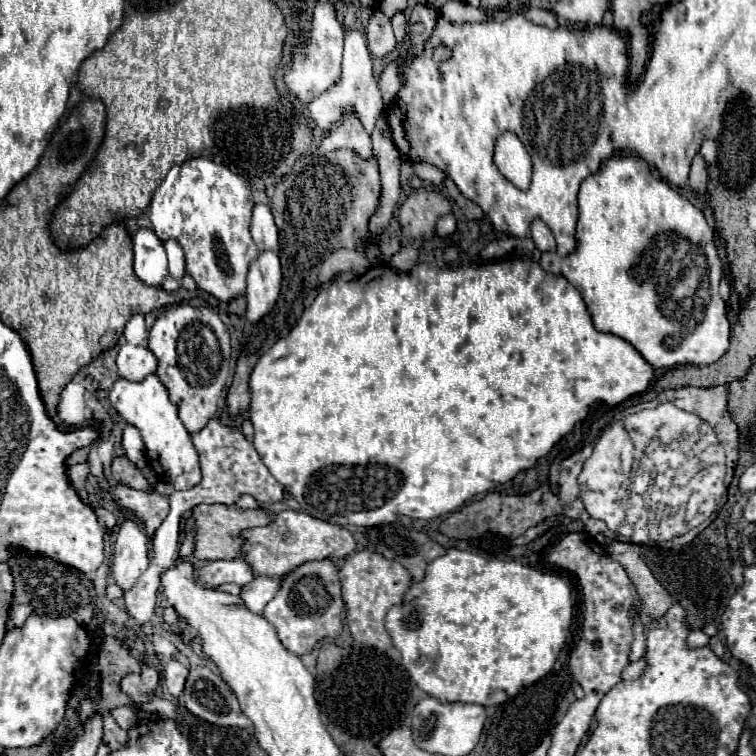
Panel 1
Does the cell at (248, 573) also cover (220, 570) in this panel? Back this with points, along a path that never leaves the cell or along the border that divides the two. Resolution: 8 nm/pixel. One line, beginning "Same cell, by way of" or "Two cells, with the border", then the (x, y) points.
Same cell, by way of (236, 567)

